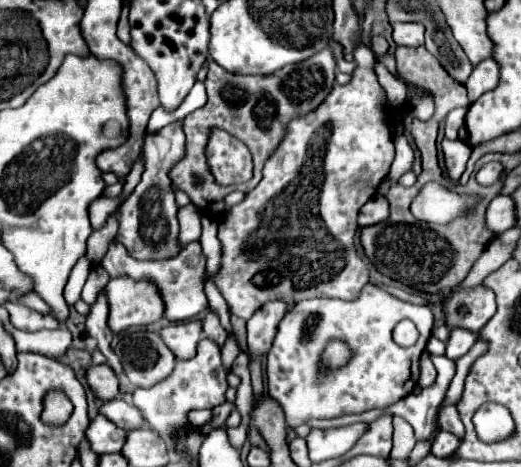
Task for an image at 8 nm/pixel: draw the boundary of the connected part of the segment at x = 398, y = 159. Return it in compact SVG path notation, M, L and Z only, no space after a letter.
M403 134L395 136L395 138L393 138L393 144L395 144L395 160L393 160L393 164L391 164L389 178L391 178L393 182L397 182L397 178L399 178L403 172L411 170L413 150L411 150L411 146L409 146L409 142L407 142L407 138L405 138Z

